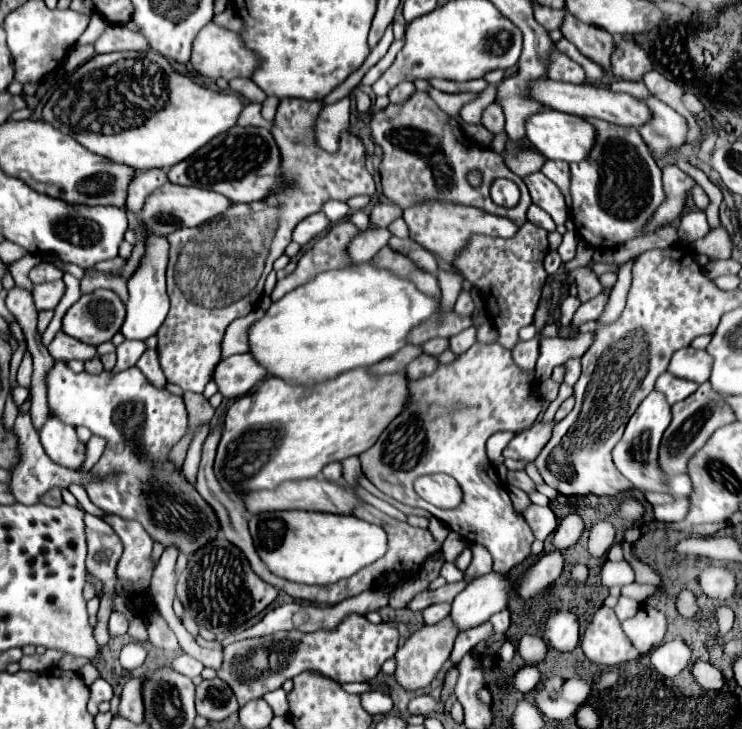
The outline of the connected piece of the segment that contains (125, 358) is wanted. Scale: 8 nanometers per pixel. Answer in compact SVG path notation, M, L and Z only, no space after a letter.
M125 340L116 347L117 361L113 374L121 372L135 366L141 355L146 351L146 345L143 341Z

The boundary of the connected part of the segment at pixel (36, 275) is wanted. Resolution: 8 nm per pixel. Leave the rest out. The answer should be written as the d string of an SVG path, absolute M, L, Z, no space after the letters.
M41 262L37 264L31 272L29 272L29 280L33 284L41 284L41 282L53 282L53 280L61 280L63 278L63 270L57 268L51 262Z

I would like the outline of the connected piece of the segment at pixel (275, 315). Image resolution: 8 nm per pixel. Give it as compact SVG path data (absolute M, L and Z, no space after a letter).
M365 262L317 274L307 284L285 294L279 302L273 302L267 314L251 326L249 344L251 354L257 360L263 360L263 364L271 368L273 376L291 380L291 384L311 386L319 380L329 380L355 368L367 368L383 358L393 356L397 350L409 344L407 338L411 330L427 322L431 316L435 316L435 312L439 312L439 300L421 292L413 280L395 276L395 272L387 268L377 268L375 264Z

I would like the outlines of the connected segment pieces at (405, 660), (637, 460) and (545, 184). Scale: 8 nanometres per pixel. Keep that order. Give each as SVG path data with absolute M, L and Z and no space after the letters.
M449 616L445 620L441 620L439 624L423 626L421 630L417 630L395 654L395 660L397 660L395 682L405 692L415 692L415 690L429 686L435 680L435 676L439 674L439 670L443 668L443 664L449 660L455 636L457 636L457 632L451 632L451 618Z
M651 392L637 408L637 412L631 416L625 434L621 438L621 442L613 448L613 462L617 466L617 470L631 482L631 486L639 492L663 492L663 494L671 494L675 498L687 496L691 492L691 482L687 478L687 474L679 474L679 476L667 476L667 472L663 472L661 464L659 464L659 444L663 438L663 432L667 430L671 422L671 406L667 404L667 400L663 400L661 392Z
M541 172L527 174L523 180L525 180L525 184L527 184L529 192L531 192L533 204L543 208L553 218L555 224L565 224L567 206L565 206L565 198L563 198L561 190L555 186L555 182L551 182Z

